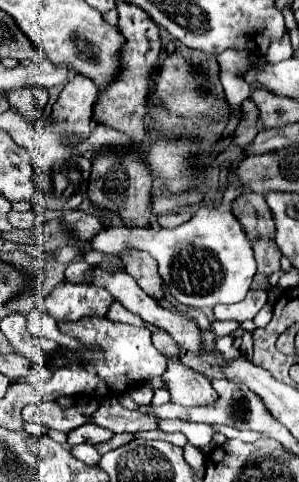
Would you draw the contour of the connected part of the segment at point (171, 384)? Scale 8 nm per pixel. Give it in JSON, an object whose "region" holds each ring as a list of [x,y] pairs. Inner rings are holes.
{"region":[[[167,360],[167,372],[163,374],[163,380],[167,382],[171,400],[181,406],[207,406],[219,400],[219,394],[213,390],[209,380],[181,362]]]}

